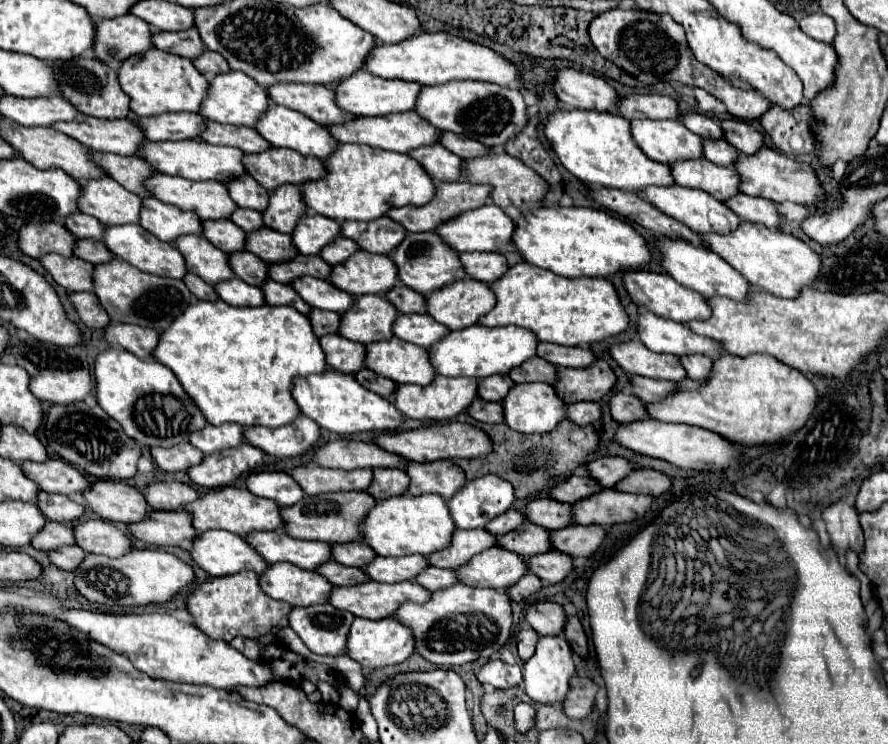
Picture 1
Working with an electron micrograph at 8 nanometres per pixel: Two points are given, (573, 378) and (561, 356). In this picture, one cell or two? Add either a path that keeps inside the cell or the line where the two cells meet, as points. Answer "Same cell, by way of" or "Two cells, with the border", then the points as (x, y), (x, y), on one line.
Two cells, with the border (557, 368), (584, 368), (588, 365), (591, 365), (595, 361), (595, 358)

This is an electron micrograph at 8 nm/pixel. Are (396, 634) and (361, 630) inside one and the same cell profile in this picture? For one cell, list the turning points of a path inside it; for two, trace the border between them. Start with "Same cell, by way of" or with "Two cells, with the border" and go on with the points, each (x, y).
Same cell, by way of (379, 645)

